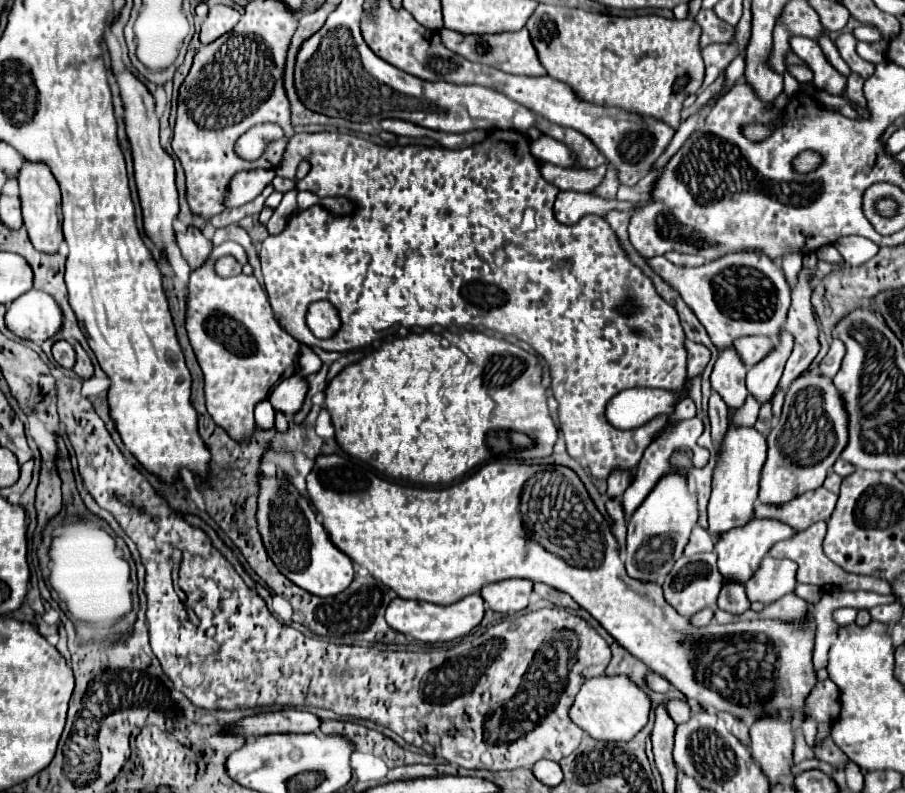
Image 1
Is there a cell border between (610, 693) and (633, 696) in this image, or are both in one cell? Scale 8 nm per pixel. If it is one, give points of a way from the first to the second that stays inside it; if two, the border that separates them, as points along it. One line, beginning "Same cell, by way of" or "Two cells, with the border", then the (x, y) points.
Same cell, by way of (621, 694)

